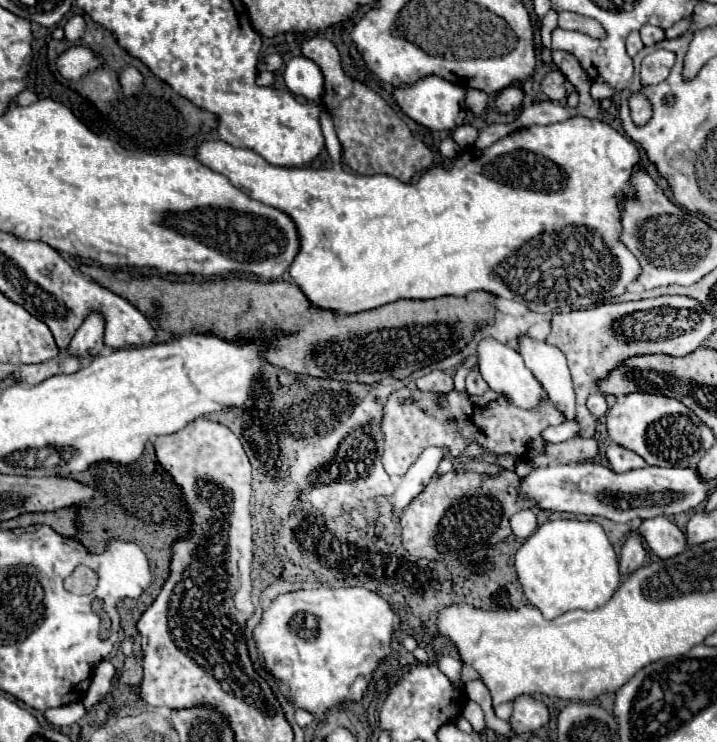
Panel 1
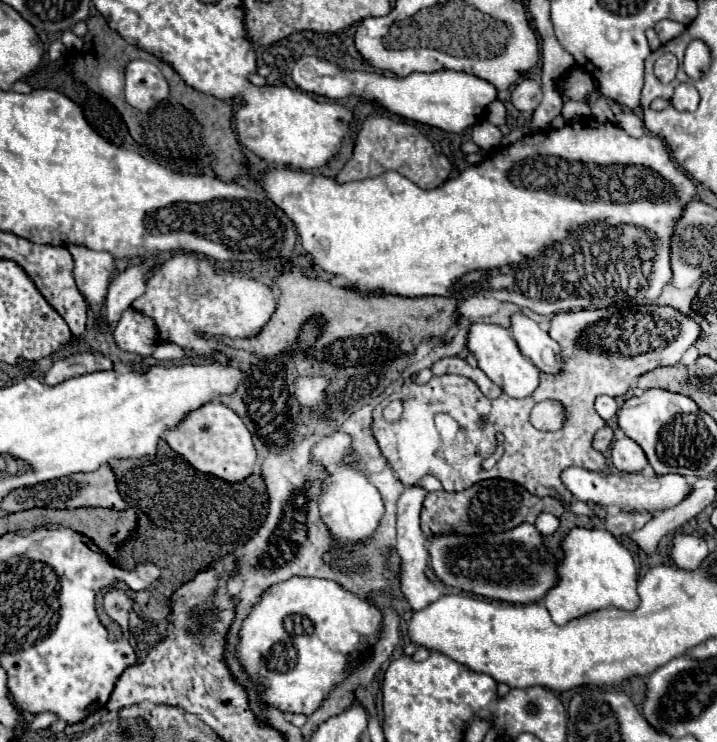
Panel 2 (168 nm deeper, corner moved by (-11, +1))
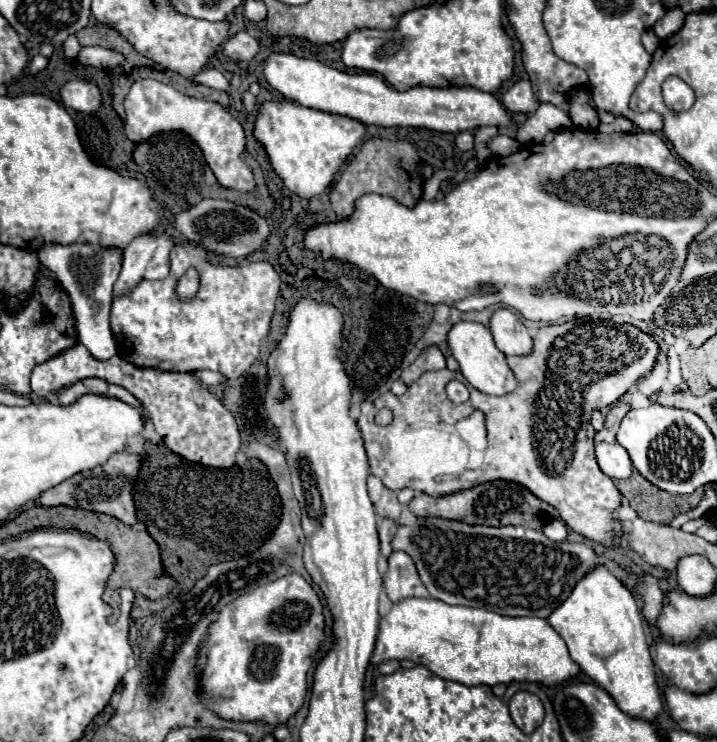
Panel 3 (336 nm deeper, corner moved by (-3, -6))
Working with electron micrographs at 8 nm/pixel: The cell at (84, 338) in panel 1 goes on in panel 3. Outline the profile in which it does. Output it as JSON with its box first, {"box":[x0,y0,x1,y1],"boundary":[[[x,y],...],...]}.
{"box":[114,235,174,297],"boundary":[[[168,235],[136,237],[122,255],[122,271],[114,283],[114,297],[128,295],[144,277],[164,279],[170,273],[168,253],[174,247]]]}

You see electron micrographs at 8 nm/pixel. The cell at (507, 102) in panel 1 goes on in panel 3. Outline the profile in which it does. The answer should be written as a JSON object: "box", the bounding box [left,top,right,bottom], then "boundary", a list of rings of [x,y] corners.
{"box":[502,81,538,113],"boundary":[[[530,81],[514,83],[504,95],[502,103],[510,113],[534,113],[538,109],[538,101],[534,99]]]}

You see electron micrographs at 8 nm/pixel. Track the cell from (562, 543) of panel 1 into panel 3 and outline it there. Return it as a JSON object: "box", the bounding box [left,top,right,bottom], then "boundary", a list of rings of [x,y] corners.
{"box":[546,565,662,721],"boundary":[[[604,565],[590,569],[574,585],[568,599],[564,603],[560,603],[560,607],[554,609],[546,621],[566,641],[570,657],[582,667],[582,671],[586,675],[590,675],[600,687],[604,687],[610,693],[610,697],[618,703],[618,707],[624,713],[652,721],[662,711],[662,695],[660,695],[660,689],[658,689],[658,683],[654,677],[650,637],[646,635],[642,613],[638,611],[638,603],[636,603],[634,595],[630,593],[630,589],[618,577],[614,577]]]}

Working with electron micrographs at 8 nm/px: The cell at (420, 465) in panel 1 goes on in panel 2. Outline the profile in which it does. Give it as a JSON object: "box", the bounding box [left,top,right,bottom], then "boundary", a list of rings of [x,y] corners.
{"box":[396,486,442,610],"boundary":[[[410,486],[402,492],[398,500],[398,544],[396,552],[400,554],[400,590],[412,610],[422,610],[430,602],[438,600],[442,594],[438,586],[428,578],[428,550],[426,550],[426,536],[420,530],[420,510],[426,492],[418,486]]]}

